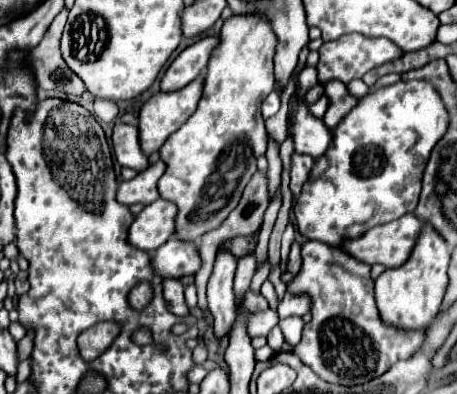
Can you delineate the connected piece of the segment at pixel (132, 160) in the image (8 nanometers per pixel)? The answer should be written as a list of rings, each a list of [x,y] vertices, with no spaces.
[[[116,122],[114,134],[112,134],[112,148],[114,148],[116,160],[120,166],[134,168],[138,172],[148,168],[148,156],[140,148],[140,138],[138,138],[136,126]]]

